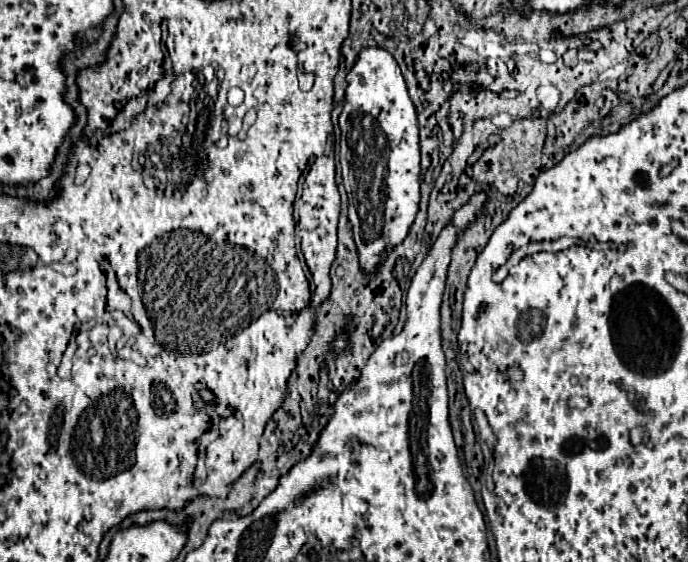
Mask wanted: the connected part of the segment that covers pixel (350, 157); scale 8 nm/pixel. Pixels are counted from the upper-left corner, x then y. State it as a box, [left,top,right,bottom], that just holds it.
[339,48,419,266]

